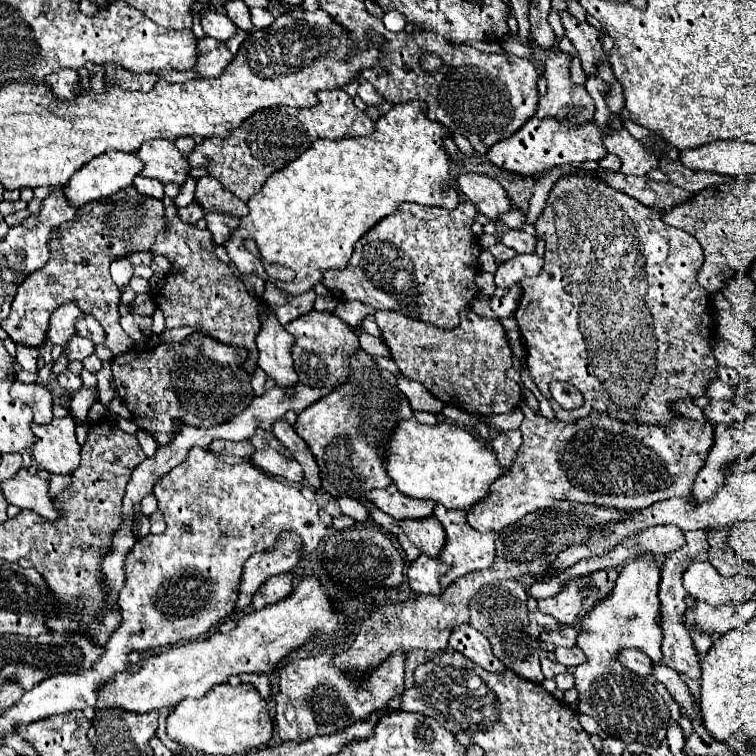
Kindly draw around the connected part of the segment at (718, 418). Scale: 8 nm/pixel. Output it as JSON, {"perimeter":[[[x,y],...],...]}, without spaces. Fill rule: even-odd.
{"perimeter":[[[710,401],[704,407],[704,417],[714,423],[734,423],[734,421],[740,421],[744,413],[732,401]]]}

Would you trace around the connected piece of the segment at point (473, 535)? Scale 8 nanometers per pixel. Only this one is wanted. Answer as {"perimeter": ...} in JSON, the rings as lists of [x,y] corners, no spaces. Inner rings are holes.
{"perimeter":[[[436,505],[434,515],[436,519],[442,523],[444,531],[446,531],[446,545],[440,553],[440,559],[446,561],[452,569],[448,569],[448,573],[442,577],[442,587],[448,587],[456,577],[462,577],[470,571],[478,571],[478,569],[488,569],[492,565],[495,557],[495,541],[498,534],[495,532],[480,533],[476,529],[472,529],[466,521],[466,513],[468,511],[458,511],[458,509],[446,509],[444,505]]]}

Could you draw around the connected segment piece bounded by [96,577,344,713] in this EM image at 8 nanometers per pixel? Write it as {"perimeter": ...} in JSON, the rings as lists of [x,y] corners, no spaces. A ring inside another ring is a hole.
{"perimeter":[[[306,577],[286,599],[238,619],[230,633],[214,633],[204,641],[170,647],[160,655],[132,665],[128,673],[120,673],[114,681],[100,689],[96,707],[122,707],[134,713],[148,713],[152,709],[170,709],[186,697],[200,699],[210,687],[226,683],[230,675],[272,673],[278,661],[290,651],[298,649],[312,635],[336,631],[342,621],[342,615],[328,601],[328,593],[320,587],[320,581]]]}

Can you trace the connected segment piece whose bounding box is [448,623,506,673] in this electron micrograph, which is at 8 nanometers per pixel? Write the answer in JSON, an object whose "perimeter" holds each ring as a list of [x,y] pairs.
{"perimeter":[[[470,623],[458,625],[452,631],[448,645],[454,651],[468,657],[470,661],[474,661],[476,665],[484,667],[486,671],[492,671],[492,673],[504,673],[506,671],[506,667],[492,655],[490,641],[480,631],[476,631]]]}

